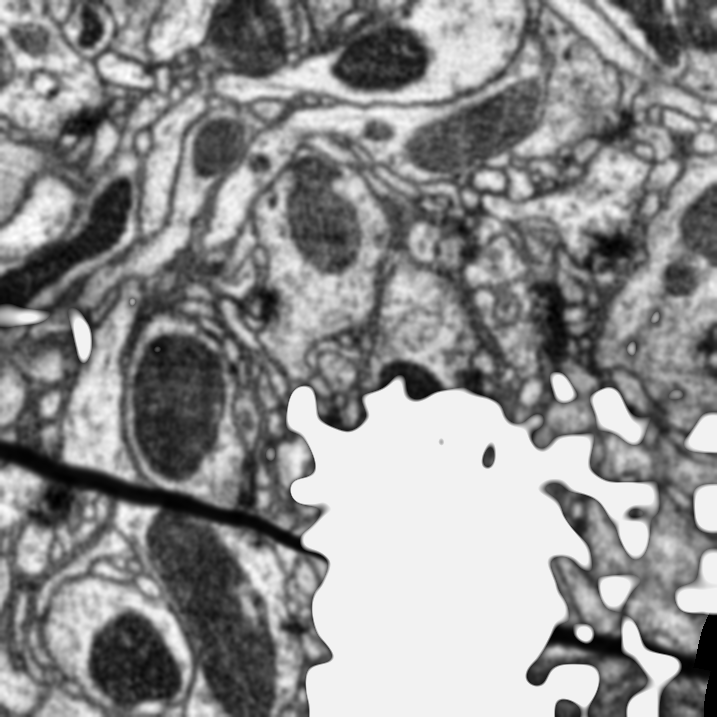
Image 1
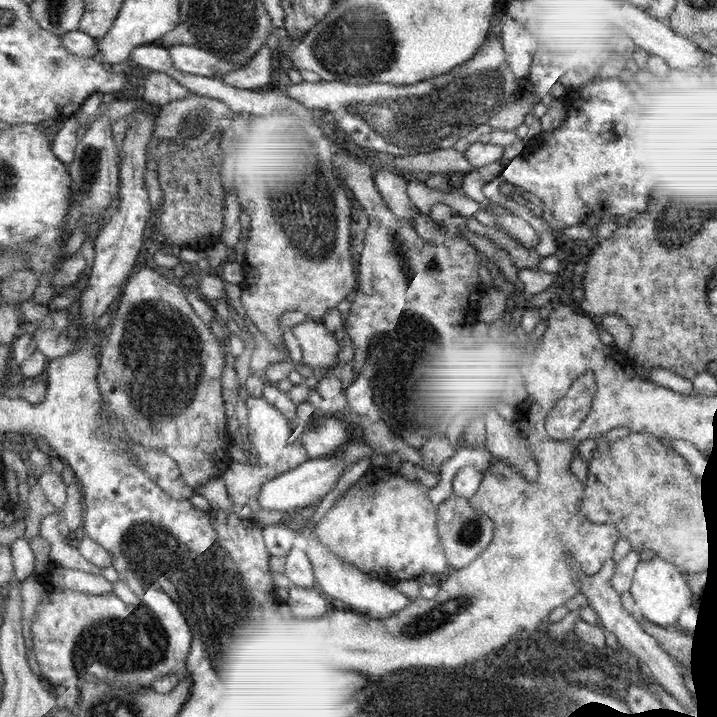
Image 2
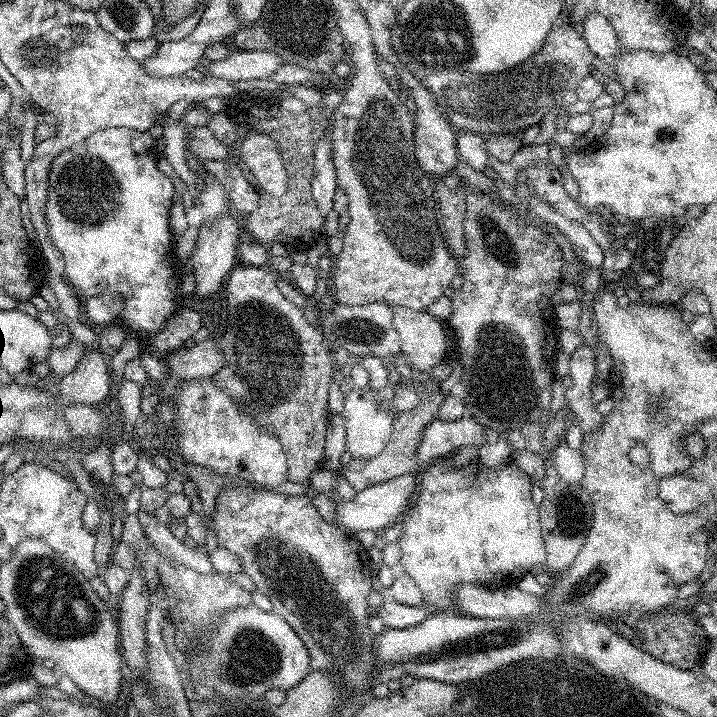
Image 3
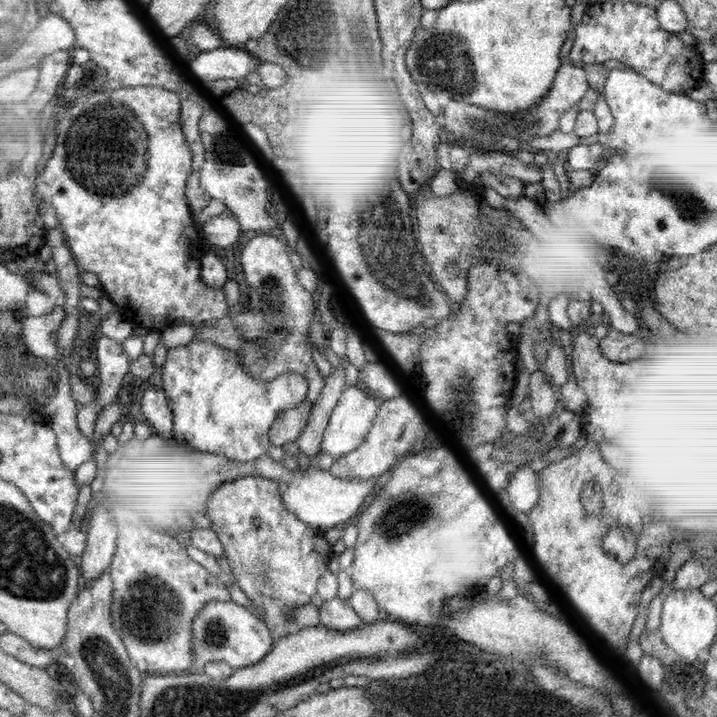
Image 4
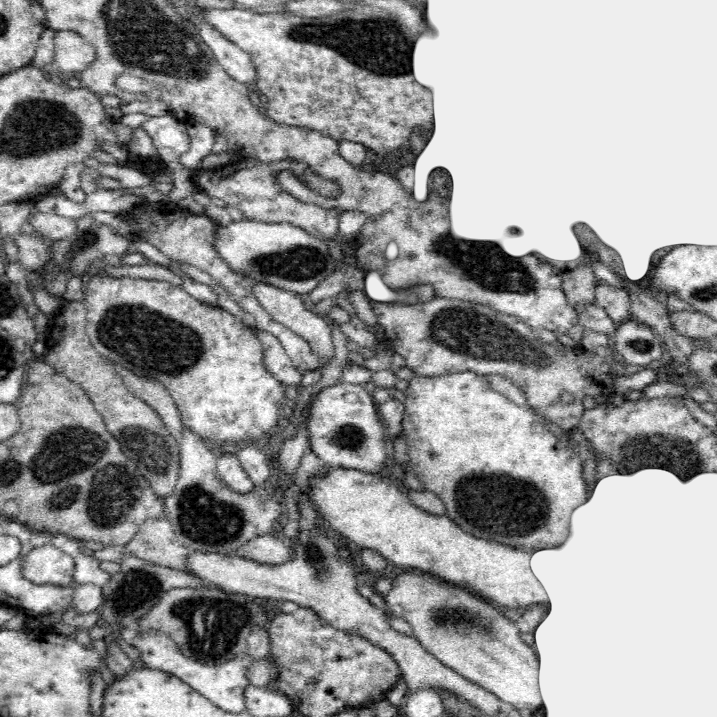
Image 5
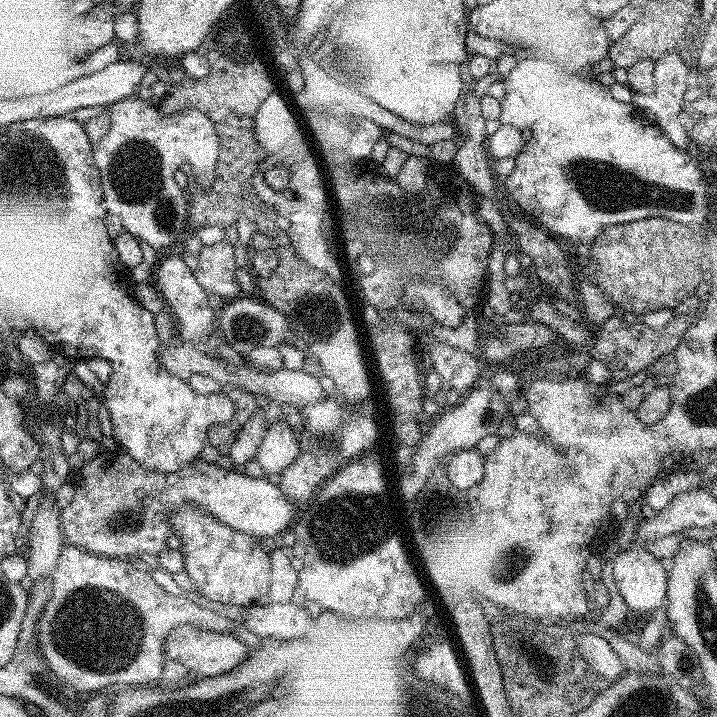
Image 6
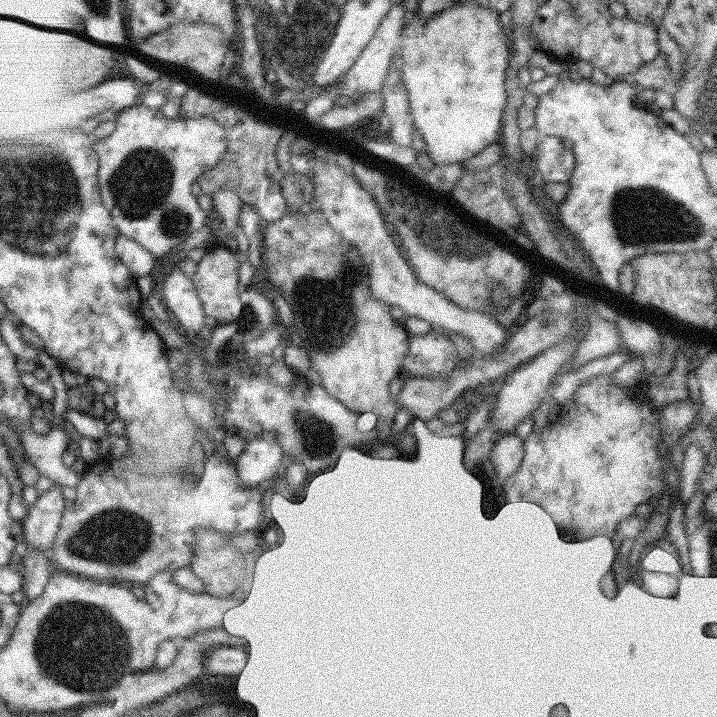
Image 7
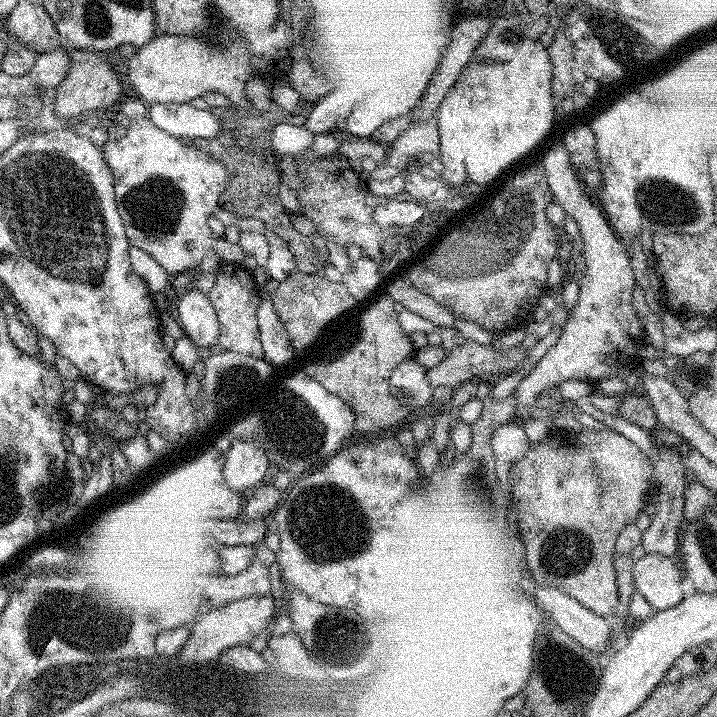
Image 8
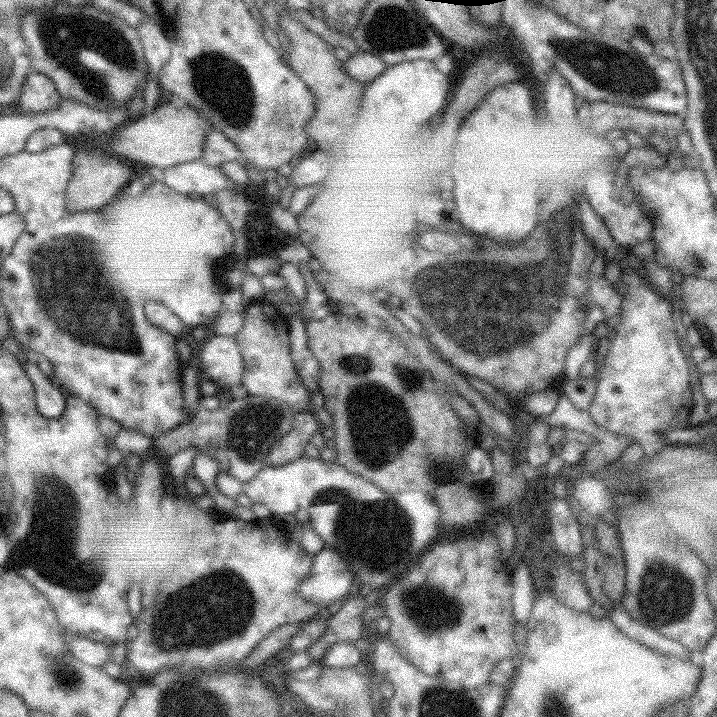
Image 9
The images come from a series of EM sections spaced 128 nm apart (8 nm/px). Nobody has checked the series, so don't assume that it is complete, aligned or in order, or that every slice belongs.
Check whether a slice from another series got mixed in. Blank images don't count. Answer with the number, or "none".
5

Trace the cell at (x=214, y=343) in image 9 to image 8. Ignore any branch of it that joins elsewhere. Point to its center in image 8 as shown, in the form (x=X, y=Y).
(x=197, y=319)

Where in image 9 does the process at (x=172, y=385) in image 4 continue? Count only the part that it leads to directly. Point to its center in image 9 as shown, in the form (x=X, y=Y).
(x=71, y=291)

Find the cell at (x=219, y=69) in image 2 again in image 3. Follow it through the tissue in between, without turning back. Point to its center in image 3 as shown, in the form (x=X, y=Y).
(x=242, y=66)

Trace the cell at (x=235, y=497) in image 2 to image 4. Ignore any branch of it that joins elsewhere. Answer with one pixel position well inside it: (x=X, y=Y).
(x=395, y=432)

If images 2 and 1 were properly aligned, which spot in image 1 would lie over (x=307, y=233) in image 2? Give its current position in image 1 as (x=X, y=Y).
(x=330, y=260)

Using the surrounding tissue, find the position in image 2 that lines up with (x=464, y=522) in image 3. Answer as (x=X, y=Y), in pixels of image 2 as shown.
(x=363, y=517)

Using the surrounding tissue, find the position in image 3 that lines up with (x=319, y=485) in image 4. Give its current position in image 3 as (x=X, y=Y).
(x=342, y=498)

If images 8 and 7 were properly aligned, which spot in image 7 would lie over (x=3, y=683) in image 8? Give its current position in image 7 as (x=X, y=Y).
(x=11, y=696)

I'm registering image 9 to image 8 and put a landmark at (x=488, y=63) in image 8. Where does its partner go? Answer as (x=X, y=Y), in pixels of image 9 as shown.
(x=487, y=82)

